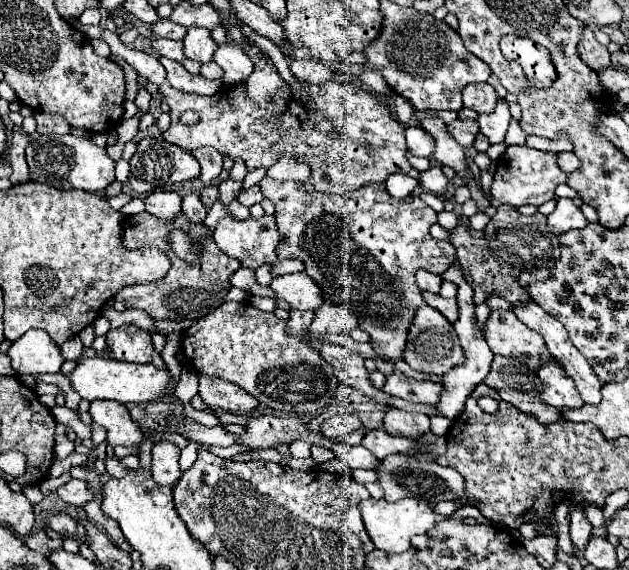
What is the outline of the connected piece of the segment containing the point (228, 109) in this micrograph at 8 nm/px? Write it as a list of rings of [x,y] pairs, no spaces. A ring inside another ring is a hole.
[[[106,31],[104,41],[110,45],[112,55],[124,59],[136,69],[138,77],[144,77],[148,79],[148,83],[154,83],[158,87],[158,91],[162,93],[162,101],[170,105],[172,117],[172,123],[162,133],[162,137],[186,151],[210,145],[222,155],[242,159],[248,171],[256,167],[268,169],[282,155],[298,157],[314,167],[312,177],[306,181],[306,189],[330,191],[340,195],[368,183],[382,183],[392,173],[406,173],[412,177],[418,175],[418,171],[406,159],[408,149],[402,125],[396,121],[388,105],[380,103],[376,97],[360,87],[334,81],[328,81],[324,85],[306,85],[306,91],[312,95],[318,109],[322,109],[322,113],[336,127],[334,135],[324,135],[314,131],[312,111],[282,81],[274,63],[270,59],[264,61],[258,55],[258,49],[246,51],[256,65],[250,79],[242,81],[240,85],[224,87],[212,97],[200,97],[196,93],[184,93],[170,87],[166,83],[166,73],[160,61],[144,51],[126,47],[120,41],[118,33]],[[184,111],[196,111],[200,115],[200,121],[196,125],[182,125],[180,115]],[[364,147],[372,147],[372,153],[368,153]]]

